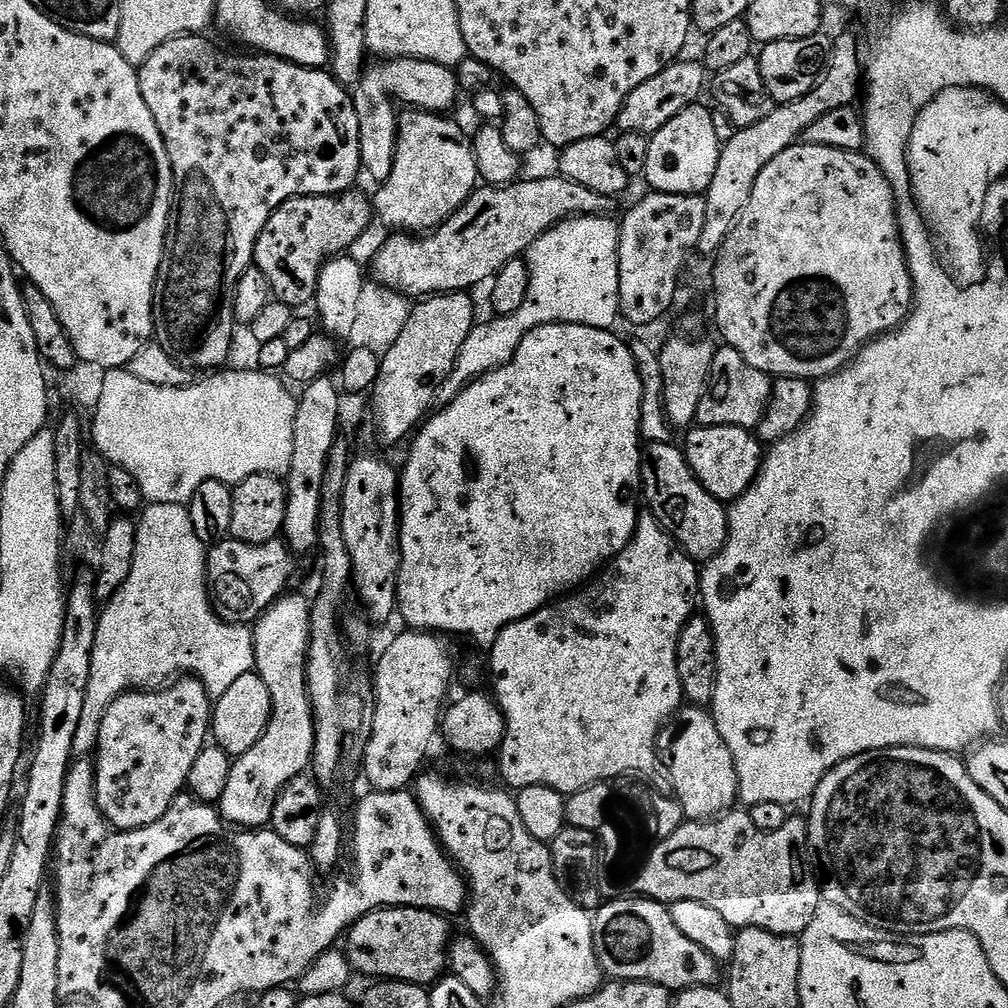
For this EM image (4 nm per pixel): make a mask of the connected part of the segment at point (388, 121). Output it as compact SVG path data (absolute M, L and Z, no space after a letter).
M397 56L395 58L384 58L380 64L369 63L364 69L360 83L355 85L352 101L358 114L360 123L360 166L365 177L373 180L373 185L379 186L390 178L390 170L394 166L394 154L396 153L396 129L398 127L398 108L392 105L392 100L401 100L404 106L421 112L438 112L441 114L451 113L456 99L462 96L460 83L456 81L456 73L447 64L419 60L409 56Z

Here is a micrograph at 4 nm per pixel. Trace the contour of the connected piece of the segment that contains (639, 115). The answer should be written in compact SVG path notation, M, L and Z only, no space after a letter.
M677 59L675 64L670 64L666 70L662 70L662 74L654 74L650 82L642 82L642 86L638 86L638 90L634 90L630 98L626 98L618 121L620 132L637 132L651 137L653 132L662 130L662 126L666 126L670 118L682 114L682 110L701 99L700 95L706 92L706 69L703 63L696 61L695 64L692 60L684 59Z

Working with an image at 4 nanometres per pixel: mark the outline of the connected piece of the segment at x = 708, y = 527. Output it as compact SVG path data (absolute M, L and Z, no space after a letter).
M675 443L648 444L640 453L640 487L647 511L697 562L712 560L728 540L728 514L690 470L683 451Z

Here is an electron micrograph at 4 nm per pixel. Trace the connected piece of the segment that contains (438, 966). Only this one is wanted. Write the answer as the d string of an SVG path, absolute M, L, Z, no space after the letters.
M377 908L374 912L368 912L364 917L346 933L348 948L346 955L353 973L364 976L376 976L372 978L383 978L384 980L401 980L407 984L418 984L431 986L445 975L448 964L448 949L453 939L454 931L450 925L449 917L430 910L421 908Z

